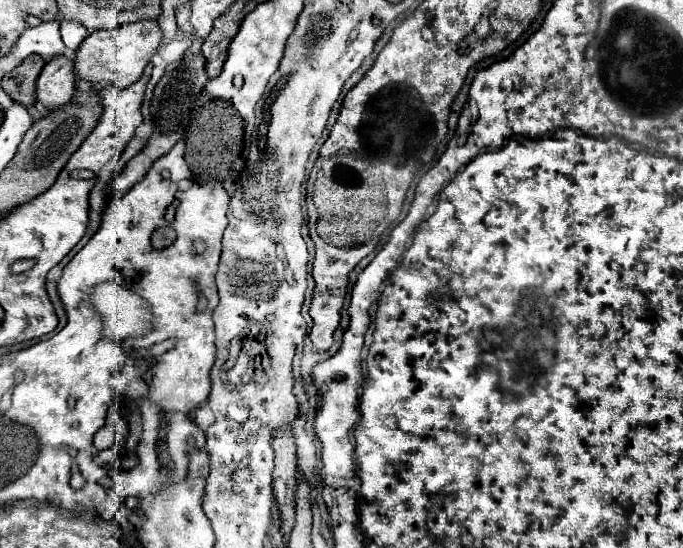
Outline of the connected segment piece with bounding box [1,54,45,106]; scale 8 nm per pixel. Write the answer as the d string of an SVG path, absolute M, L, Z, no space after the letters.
M31 54L25 58L13 72L5 74L1 80L3 90L19 104L23 106L33 106L35 104L35 82L45 66L45 60L39 58L37 54Z

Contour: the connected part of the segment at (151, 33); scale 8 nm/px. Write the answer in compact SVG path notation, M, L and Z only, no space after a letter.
M139 20L133 24L123 24L115 30L91 32L75 52L73 58L75 78L87 80L95 86L111 84L123 90L141 78L145 66L151 62L151 56L155 54L159 44L161 44L161 30L157 20Z

